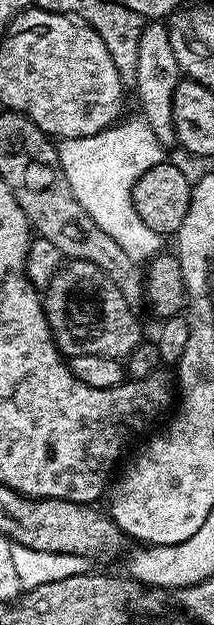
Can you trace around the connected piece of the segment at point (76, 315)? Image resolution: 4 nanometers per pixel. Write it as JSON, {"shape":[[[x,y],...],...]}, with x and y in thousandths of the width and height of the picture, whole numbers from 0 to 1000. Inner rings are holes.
{"shape":[[[318,416],[252,440],[196,485],[266,557],[308,573],[491,570],[584,578],[664,549],[659,517],[565,459],[439,419]]]}

